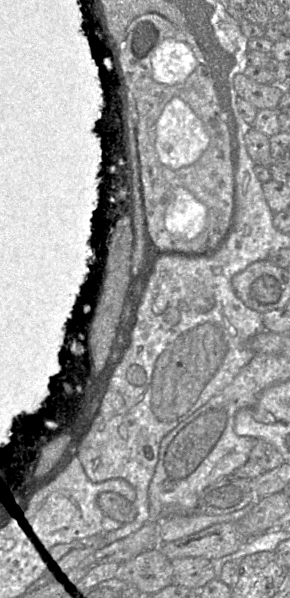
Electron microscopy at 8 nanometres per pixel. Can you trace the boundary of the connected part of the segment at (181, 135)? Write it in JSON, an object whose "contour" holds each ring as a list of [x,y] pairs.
{"contour":[[[173,97],[157,121],[156,152],[165,166],[177,170],[196,162],[209,145],[208,133],[190,106],[179,97]]]}

